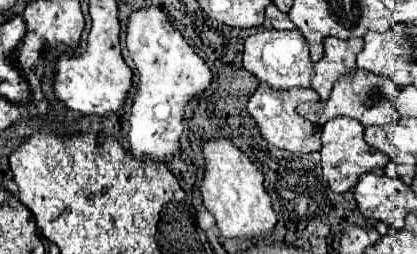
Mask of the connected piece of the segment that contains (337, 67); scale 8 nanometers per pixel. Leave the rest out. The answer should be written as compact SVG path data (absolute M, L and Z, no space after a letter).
M326 38L324 42L324 58L314 64L312 88L320 94L320 100L326 102L330 98L332 86L340 76L350 74L356 68L356 56L362 50L364 42L360 38L336 40Z

